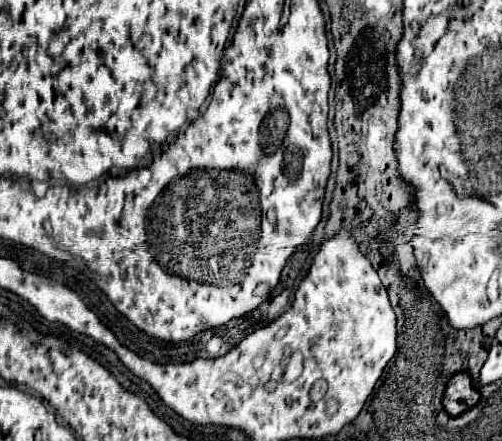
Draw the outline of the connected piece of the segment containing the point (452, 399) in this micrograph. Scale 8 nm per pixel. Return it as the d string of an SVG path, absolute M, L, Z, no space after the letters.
M456 373L448 381L442 403L450 415L460 415L466 409L474 407L478 401L480 401L480 393L472 385L472 379L468 373Z

